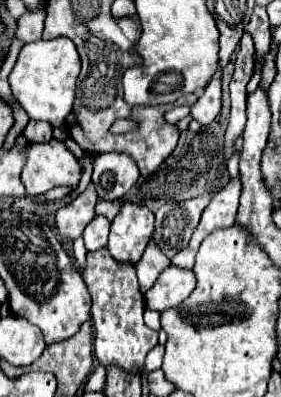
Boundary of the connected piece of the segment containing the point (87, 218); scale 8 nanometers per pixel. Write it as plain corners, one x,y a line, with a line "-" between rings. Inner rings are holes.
92,184
88,186
88,190
84,194
80,194
78,198
72,200
70,206
64,206
62,210
56,212
54,216
54,226
58,230
58,234
64,240
74,242
78,236
82,236
84,228
94,220
94,206
98,202
98,196
92,188

